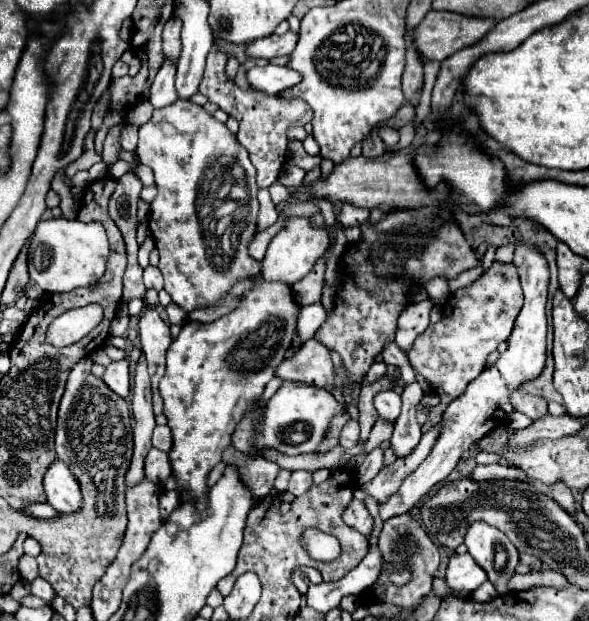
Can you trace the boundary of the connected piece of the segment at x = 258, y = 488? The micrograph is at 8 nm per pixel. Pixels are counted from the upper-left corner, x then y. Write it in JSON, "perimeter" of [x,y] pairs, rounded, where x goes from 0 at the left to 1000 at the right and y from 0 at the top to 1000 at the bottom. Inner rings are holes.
{"perimeter":[[[396,717],[382,723],[379,746],[399,746],[409,755],[409,765],[419,778],[419,784],[430,791],[433,800],[450,800],[463,787],[467,768],[474,762],[474,749],[450,739],[450,736],[423,736],[402,726]]]}

